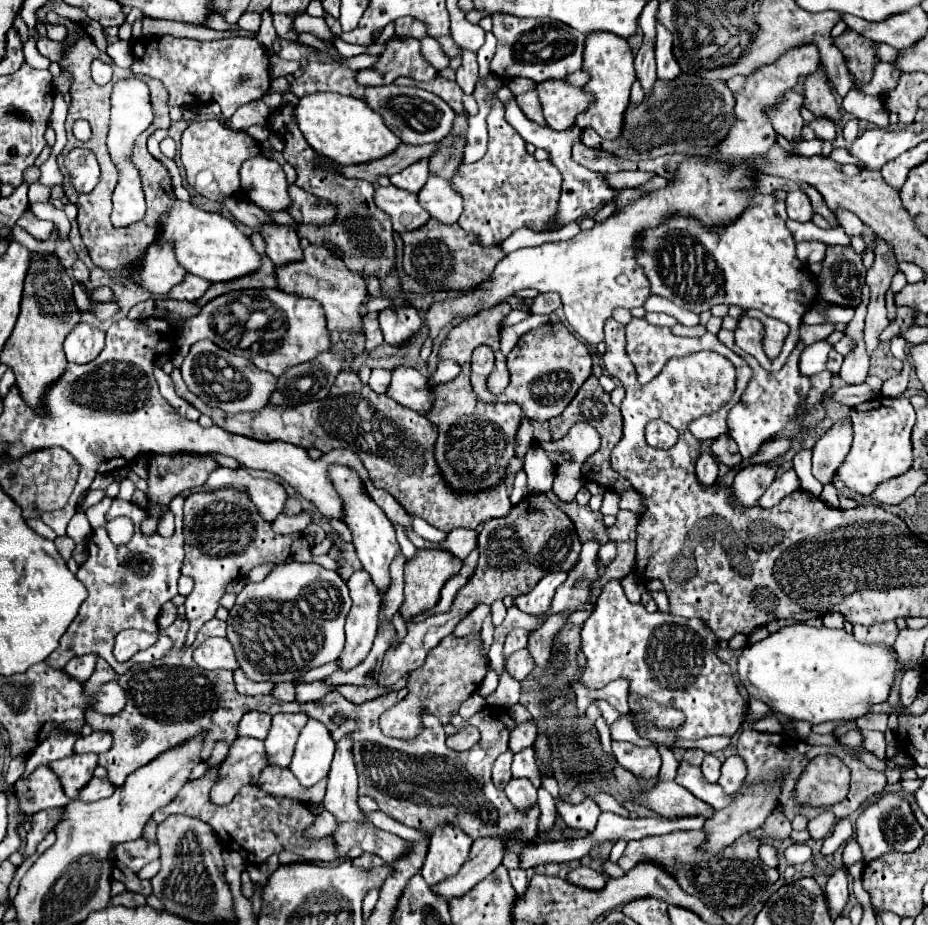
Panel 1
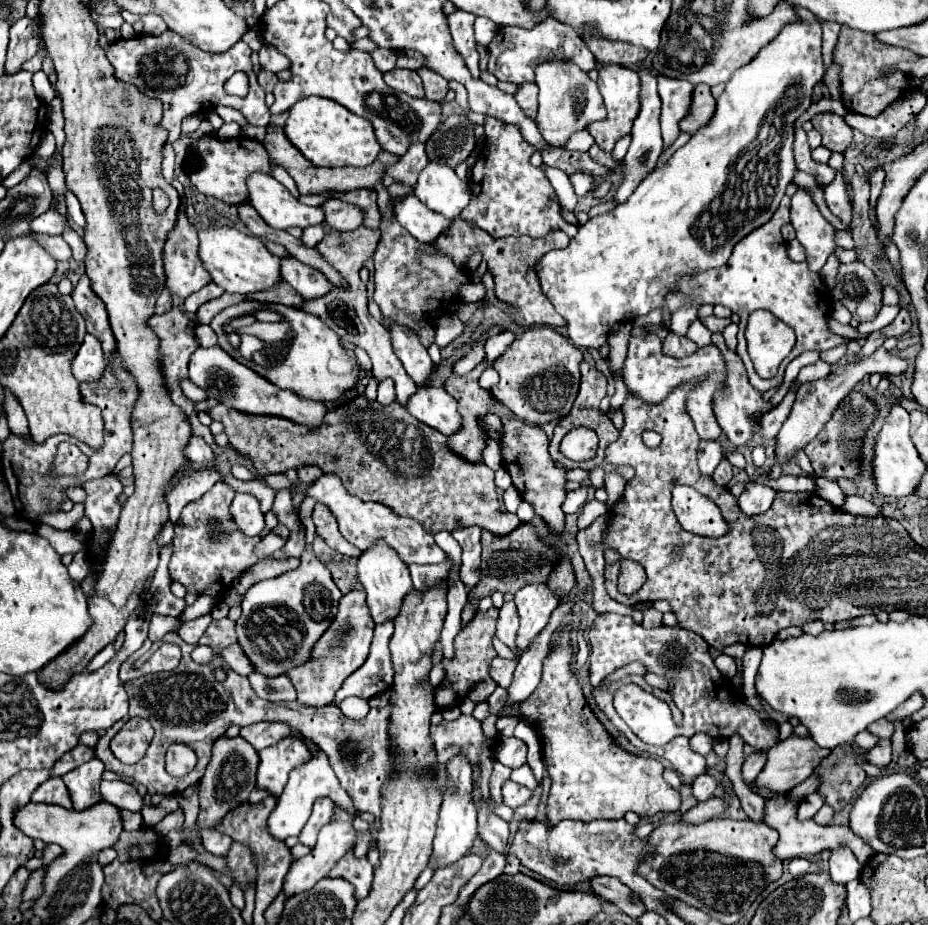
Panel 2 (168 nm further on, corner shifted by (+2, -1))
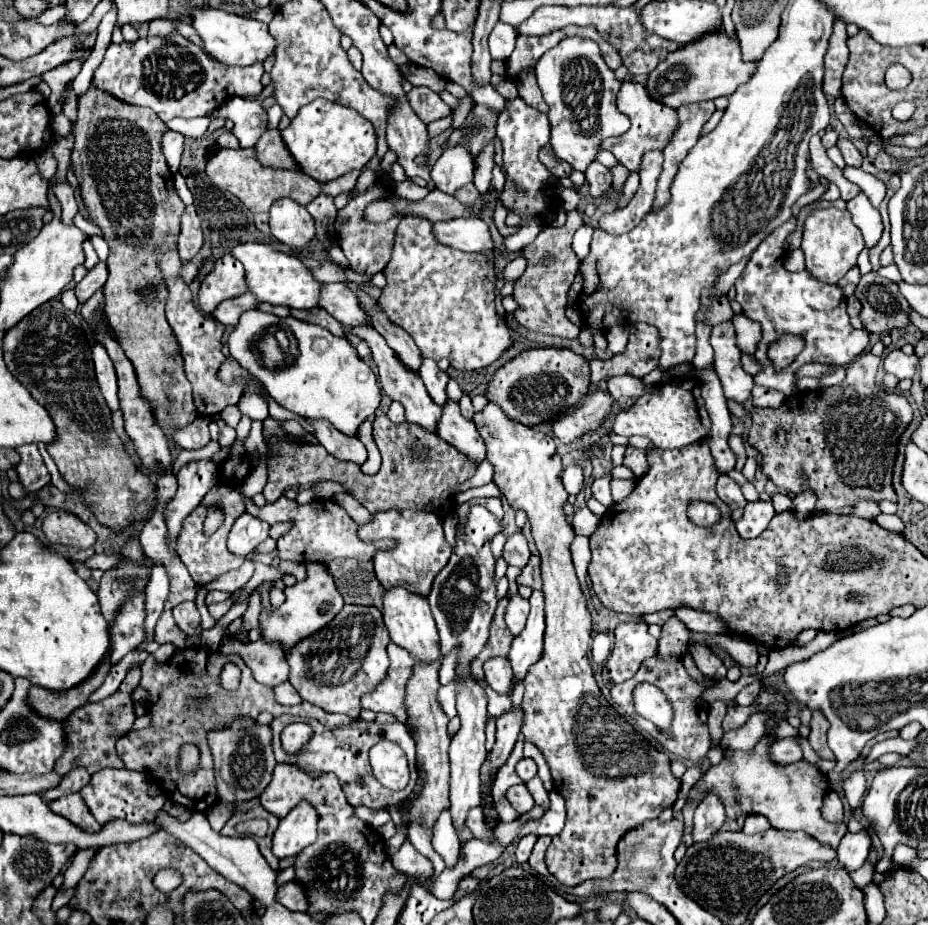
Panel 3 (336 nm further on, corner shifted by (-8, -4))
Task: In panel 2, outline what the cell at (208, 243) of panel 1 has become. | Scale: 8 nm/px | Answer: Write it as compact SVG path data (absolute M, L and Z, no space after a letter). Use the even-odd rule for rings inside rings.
M208 228L202 230L198 236L200 258L204 262L204 268L210 272L214 284L218 284L226 292L252 294L266 288L274 288L274 284L282 282L280 258L270 254L260 238L242 234L236 228Z

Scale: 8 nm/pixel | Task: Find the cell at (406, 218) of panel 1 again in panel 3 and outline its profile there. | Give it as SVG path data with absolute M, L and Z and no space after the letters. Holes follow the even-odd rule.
M476 217L434 221L432 233L442 245L448 245L460 251L480 253L482 249L492 249L488 225Z

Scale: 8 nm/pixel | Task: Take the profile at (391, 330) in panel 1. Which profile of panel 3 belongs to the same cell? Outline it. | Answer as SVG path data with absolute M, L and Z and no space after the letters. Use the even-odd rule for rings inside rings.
M422 357L422 365L420 365L420 371L418 373L420 373L420 377L422 377L422 381L424 381L430 397L434 399L434 403L444 405L446 399L448 399L448 395L446 395L448 373L440 371L438 365L436 365L436 361L426 359L426 357Z

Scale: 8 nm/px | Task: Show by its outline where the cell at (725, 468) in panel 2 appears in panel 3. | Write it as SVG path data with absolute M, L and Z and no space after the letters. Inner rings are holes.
M726 473L720 475L718 479L718 485L716 485L716 491L718 491L718 497L730 507L730 509L738 509L738 507L744 507L746 505L746 499L740 491L740 485L728 477Z

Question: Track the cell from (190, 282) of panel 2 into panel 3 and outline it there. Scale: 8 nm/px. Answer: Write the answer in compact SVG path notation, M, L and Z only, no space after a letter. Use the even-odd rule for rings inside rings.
M224 255L214 259L212 271L202 279L198 289L198 303L204 313L212 311L216 303L246 293L248 287L244 283L244 267L232 255Z

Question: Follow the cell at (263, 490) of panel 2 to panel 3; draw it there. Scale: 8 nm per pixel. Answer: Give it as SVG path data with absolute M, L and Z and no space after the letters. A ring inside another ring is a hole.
M286 495L276 499L274 503L266 503L264 507L258 507L250 497L244 497L244 505L248 513L258 515L260 519L274 525L276 521L294 521L294 527L278 539L278 557L280 559L292 559L298 563L328 563L334 557L352 557L358 561L370 561L374 547L368 543L362 543L356 535L356 523L352 517L330 499L316 499L308 505L298 507L296 501L290 501Z

